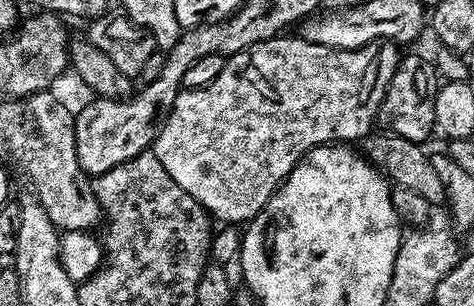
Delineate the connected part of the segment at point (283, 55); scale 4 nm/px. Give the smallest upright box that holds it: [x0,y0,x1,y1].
[153,35,400,223]

